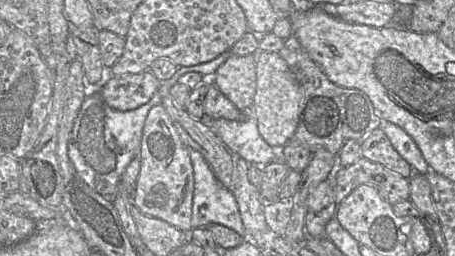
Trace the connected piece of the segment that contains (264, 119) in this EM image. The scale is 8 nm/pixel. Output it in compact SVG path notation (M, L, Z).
M258 49L254 54L256 61L256 89L251 105L243 110L246 118L253 118L262 138L272 147L282 147L287 144L299 121L302 107L302 90L287 62L275 52Z

